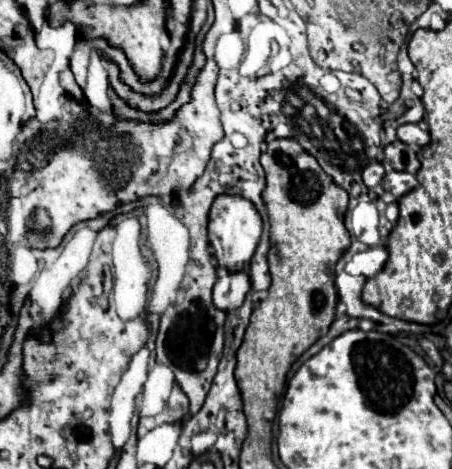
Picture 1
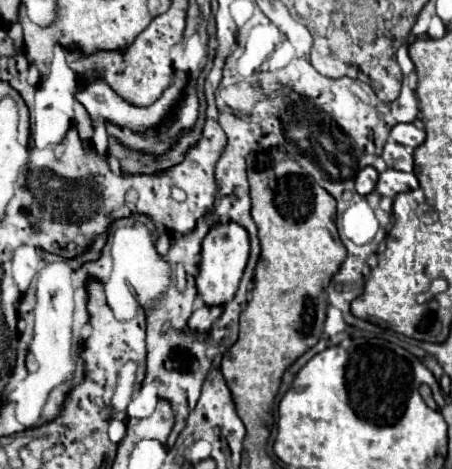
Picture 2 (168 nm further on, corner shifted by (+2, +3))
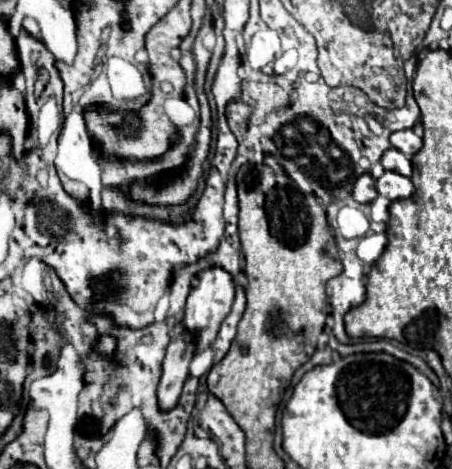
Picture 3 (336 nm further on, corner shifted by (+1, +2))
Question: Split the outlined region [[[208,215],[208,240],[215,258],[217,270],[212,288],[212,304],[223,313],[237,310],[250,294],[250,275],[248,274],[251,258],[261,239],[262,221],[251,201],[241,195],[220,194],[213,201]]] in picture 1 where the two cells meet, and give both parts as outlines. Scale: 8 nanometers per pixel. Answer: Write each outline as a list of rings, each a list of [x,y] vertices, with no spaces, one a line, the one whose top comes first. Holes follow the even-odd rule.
[[[220,194],[213,201],[208,215],[208,240],[215,258],[217,270],[227,271],[230,274],[248,271],[255,248],[261,239],[262,221],[251,201],[241,195]]]
[[[219,270],[212,288],[212,304],[223,313],[237,310],[250,294],[250,275],[248,271],[230,274]]]

